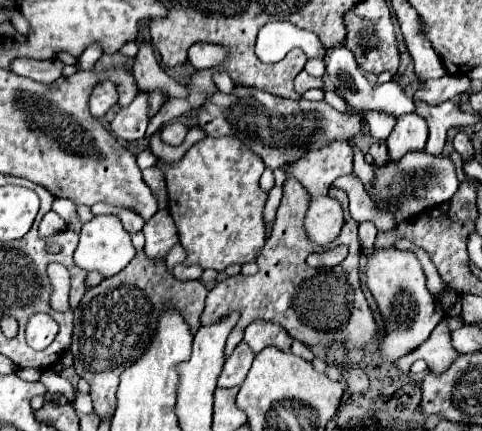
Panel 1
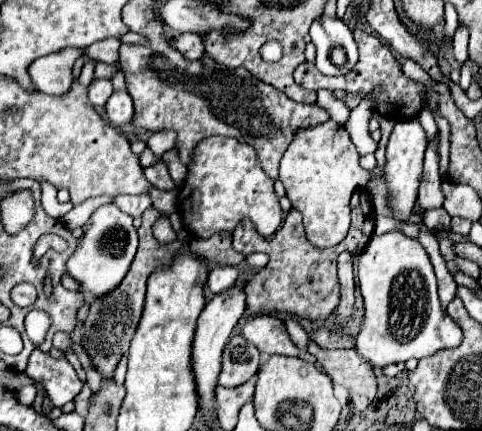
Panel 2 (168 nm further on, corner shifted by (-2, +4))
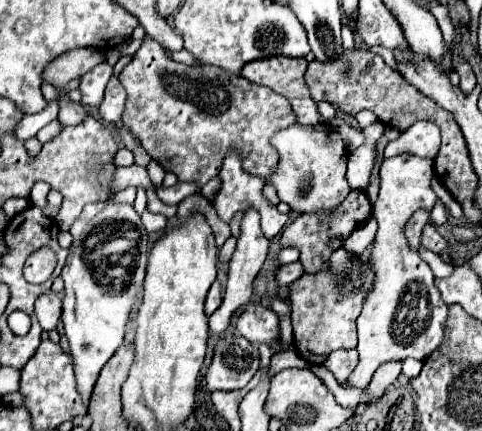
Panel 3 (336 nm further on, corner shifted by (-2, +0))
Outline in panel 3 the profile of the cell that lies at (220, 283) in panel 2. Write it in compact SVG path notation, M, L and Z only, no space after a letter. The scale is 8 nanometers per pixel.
M215 280L212 284L206 300L205 300L205 315L209 317L221 304L222 302L222 287L218 280Z

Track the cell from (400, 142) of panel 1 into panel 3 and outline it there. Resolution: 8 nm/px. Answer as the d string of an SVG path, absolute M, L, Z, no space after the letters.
M399 155L399 157L383 161L379 175L381 175L381 191L379 191L377 201L373 203L373 217L379 223L379 231L377 231L373 251L371 251L371 267L375 269L375 283L373 283L373 289L369 291L363 311L357 319L359 365L347 377L347 381L341 383L343 387L357 387L357 389L365 389L369 385L375 369L387 361L403 361L407 357L425 361L443 341L443 327L445 327L445 319L447 319L447 305L443 305L441 295L433 285L433 273L431 273L429 265L417 255L417 251L409 249L405 235L403 235L403 225L409 221L409 217L417 209L431 211L437 201L437 195L431 189L431 180L435 176L434 161L413 157L413 155Z

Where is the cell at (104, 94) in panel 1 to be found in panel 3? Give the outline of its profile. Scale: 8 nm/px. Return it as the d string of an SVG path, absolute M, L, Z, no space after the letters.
M99 63L91 71L79 77L79 91L81 91L81 103L89 107L99 107L103 101L103 91L113 75L113 67L109 63Z

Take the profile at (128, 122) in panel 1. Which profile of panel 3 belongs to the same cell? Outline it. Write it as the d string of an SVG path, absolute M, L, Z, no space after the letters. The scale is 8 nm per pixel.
M113 75L107 83L107 89L105 89L105 99L103 103L99 105L99 113L101 117L107 121L107 123L119 123L121 121L121 115L123 115L123 109L125 109L125 89L123 85L119 83L119 79Z

